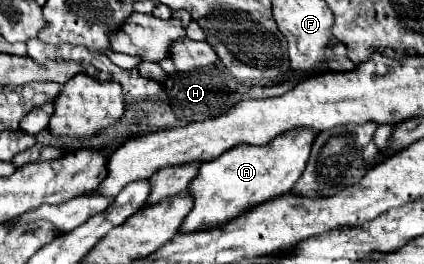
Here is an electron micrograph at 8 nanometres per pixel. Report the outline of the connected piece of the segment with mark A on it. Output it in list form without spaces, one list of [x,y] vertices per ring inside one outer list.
[[[297,128],[285,132],[285,136],[277,136],[277,140],[271,140],[267,146],[237,146],[213,162],[201,164],[197,176],[187,186],[193,208],[185,216],[179,234],[225,224],[255,204],[289,194],[305,170],[315,136],[317,132],[309,128]]]

